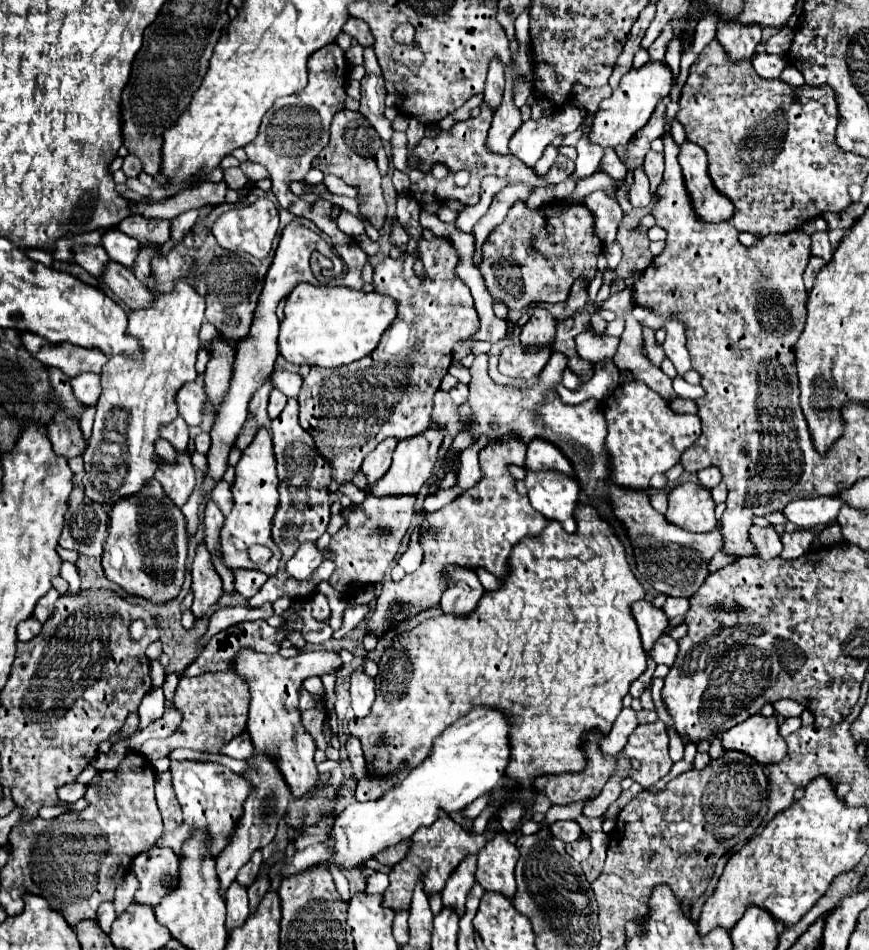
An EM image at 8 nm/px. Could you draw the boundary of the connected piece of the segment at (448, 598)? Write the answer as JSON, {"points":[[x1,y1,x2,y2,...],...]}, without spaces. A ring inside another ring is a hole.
{"points":[[447,566,447,574,449,582,455,584,455,588,447,588,443,592,441,610,445,614,471,614,477,608,481,594,485,594,477,574,459,566]]}

